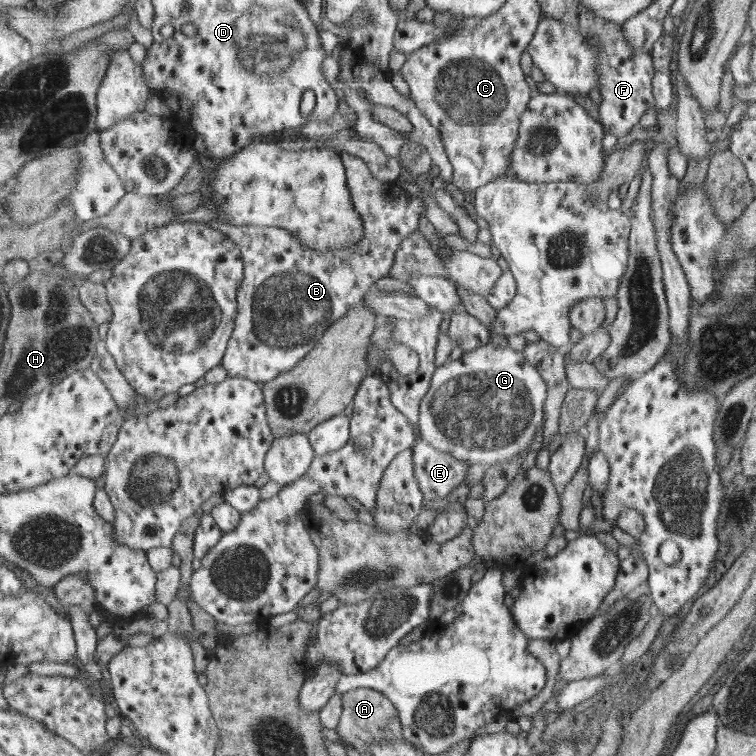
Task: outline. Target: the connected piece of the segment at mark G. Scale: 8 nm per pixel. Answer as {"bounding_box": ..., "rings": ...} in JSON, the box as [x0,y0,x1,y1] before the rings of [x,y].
{"bounding_box":[418,343,548,469],"rings":[[[487,343],[474,351],[467,351],[457,359],[449,359],[443,366],[437,367],[435,375],[433,375],[433,382],[427,394],[420,405],[420,420],[418,428],[420,436],[423,437],[428,443],[431,443],[434,448],[440,449],[443,452],[450,453],[458,460],[469,460],[472,464],[480,463],[485,469],[492,468],[493,466],[505,466],[509,460],[515,460],[517,456],[524,452],[529,452],[533,443],[533,437],[536,436],[536,431],[543,428],[545,425],[545,403],[548,396],[548,387],[545,378],[529,363],[523,356],[523,351],[515,351],[509,346],[495,346],[495,344]]]}

